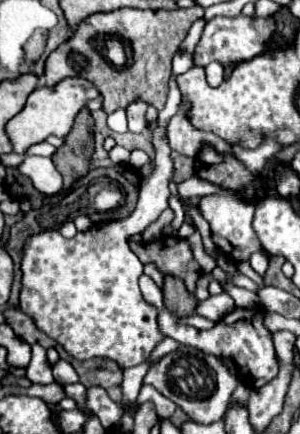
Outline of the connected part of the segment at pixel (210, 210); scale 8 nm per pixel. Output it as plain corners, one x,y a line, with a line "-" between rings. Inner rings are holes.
205,196
201,200
201,212
203,212
203,218
209,222
211,226
211,238
213,238
213,244
229,258
233,260
235,264
237,262
247,262
251,254
255,252
261,252
265,256
269,256
263,246
257,242
257,236
253,234
253,226
251,226
251,220
253,220
253,204
245,202
245,200
235,200
235,198
223,198
223,196

